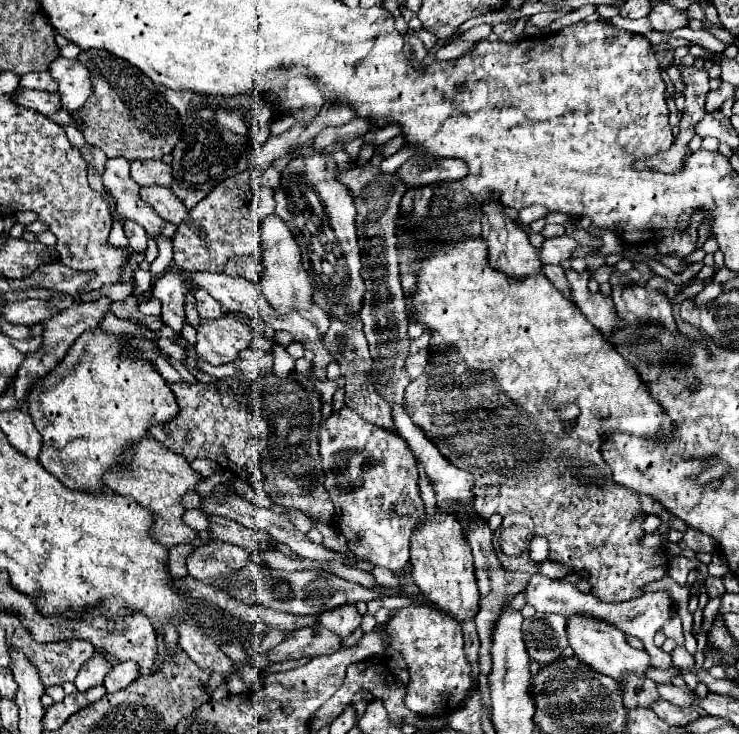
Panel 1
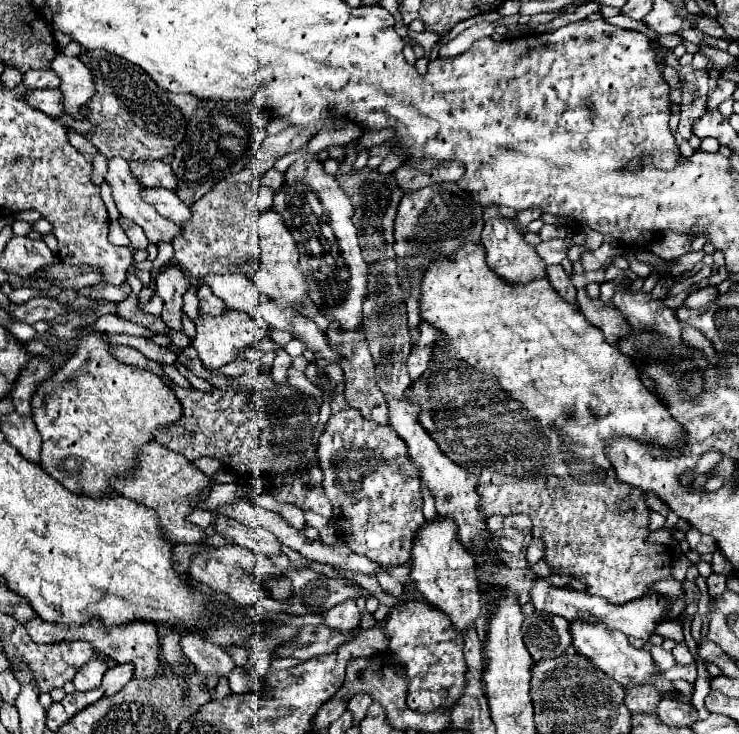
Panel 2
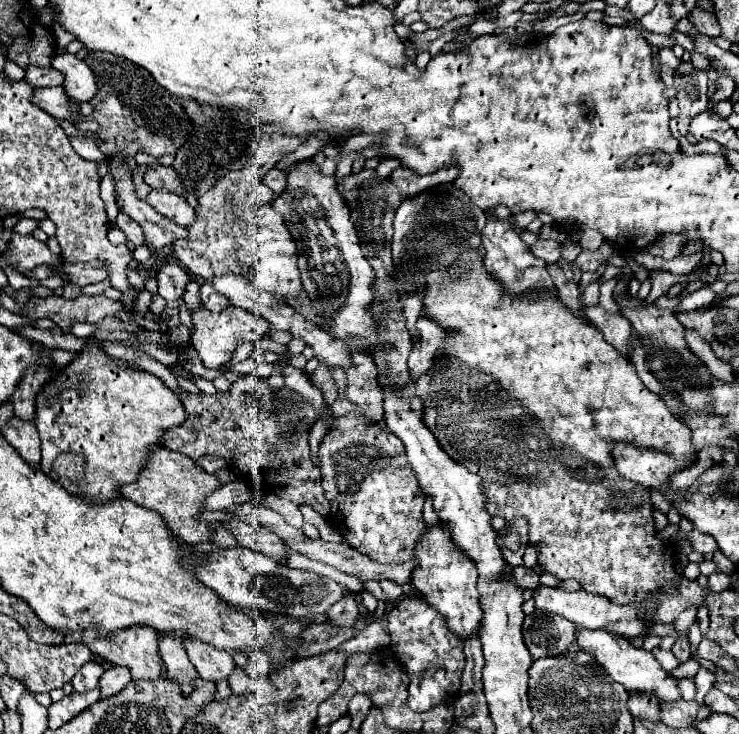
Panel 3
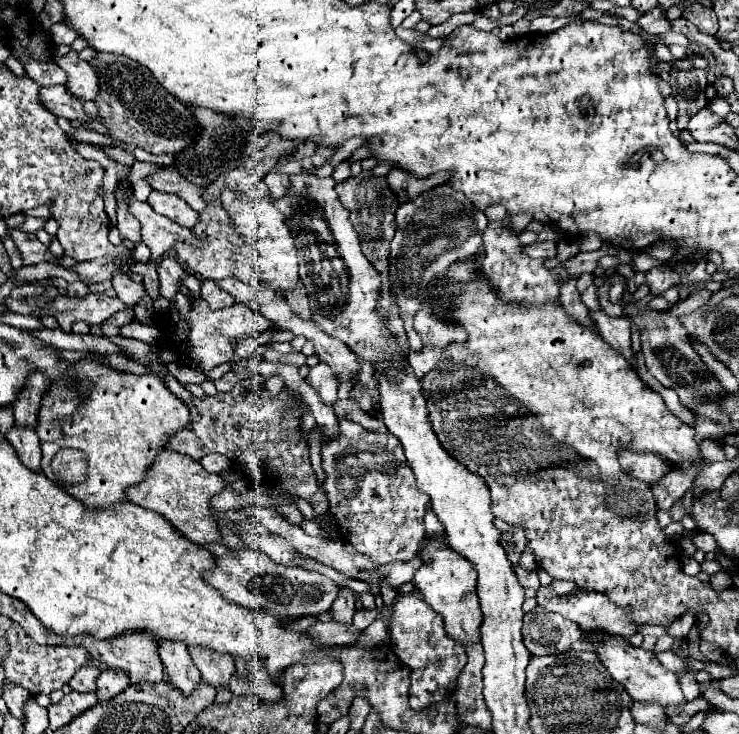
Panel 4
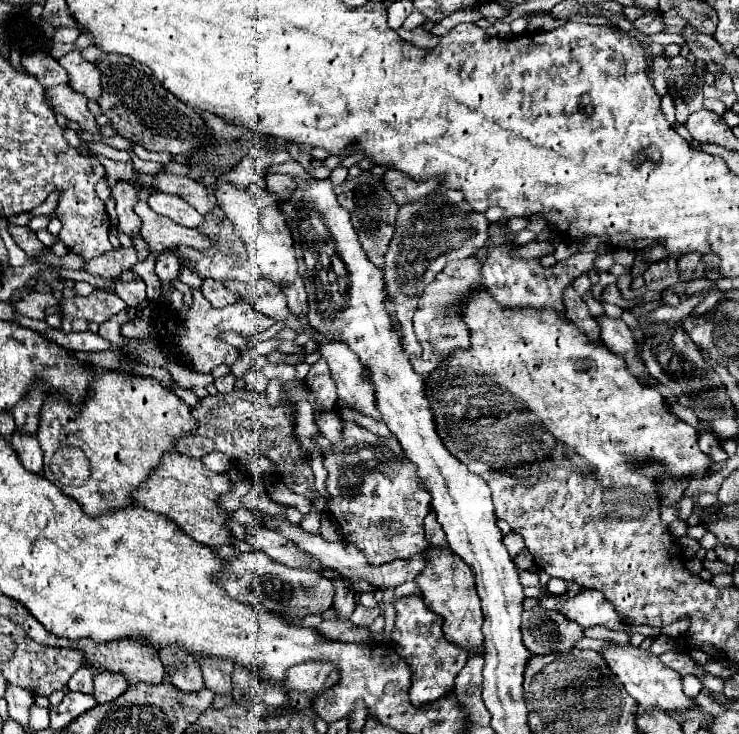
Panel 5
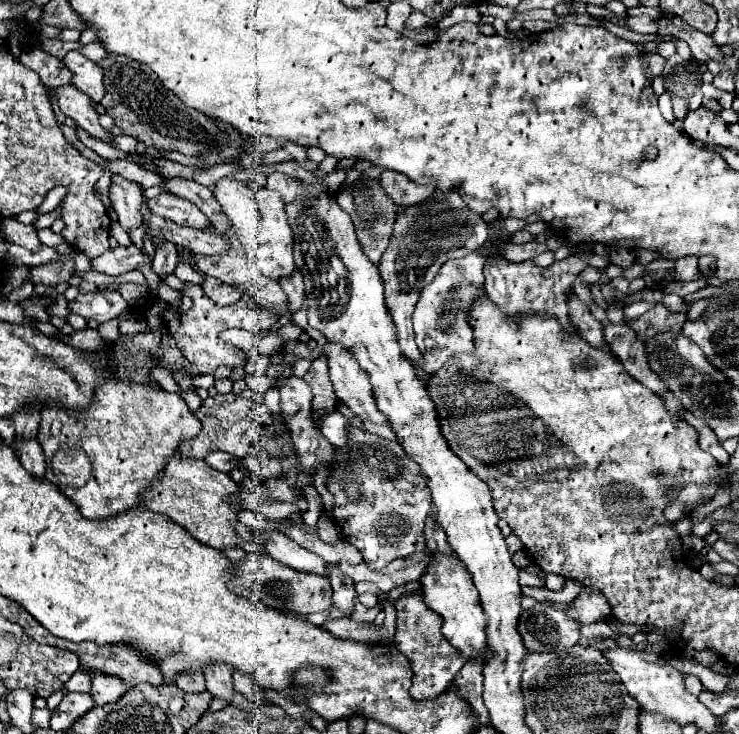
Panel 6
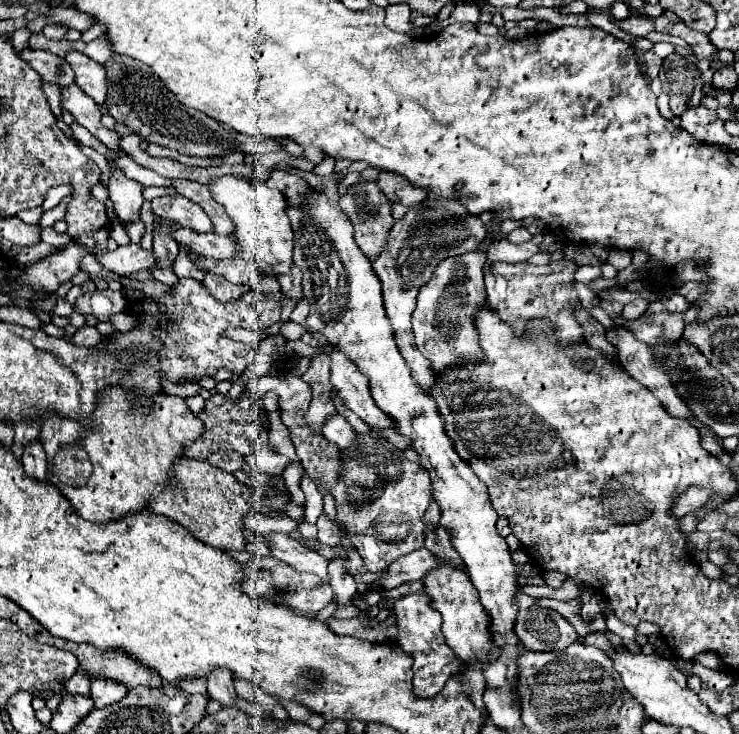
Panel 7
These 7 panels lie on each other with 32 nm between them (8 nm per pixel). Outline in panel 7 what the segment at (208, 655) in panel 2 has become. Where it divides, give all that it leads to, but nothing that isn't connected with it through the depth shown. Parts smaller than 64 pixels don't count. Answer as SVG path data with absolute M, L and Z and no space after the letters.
M214 670L208 680L208 696L216 702L220 702L224 708L226 706L236 706L236 690L234 690L234 680L232 680L232 674L228 670Z

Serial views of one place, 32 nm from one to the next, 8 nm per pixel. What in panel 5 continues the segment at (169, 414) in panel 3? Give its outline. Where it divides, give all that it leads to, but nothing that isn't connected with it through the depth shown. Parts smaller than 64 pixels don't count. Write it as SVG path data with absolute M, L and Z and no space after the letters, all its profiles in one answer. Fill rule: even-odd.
M102 368L94 370L96 380L92 382L90 396L84 404L68 404L64 398L46 398L40 410L40 426L38 440L44 450L44 476L58 484L58 488L76 500L84 514L100 516L112 510L120 510L126 506L134 506L132 500L134 488L140 488L144 480L160 466L164 454L174 450L174 444L180 436L190 436L196 432L198 420L192 416L190 408L170 390L164 390L160 382L154 378L138 378L138 376L122 376L118 372L102 372ZM66 476L74 476L74 486L66 484Z

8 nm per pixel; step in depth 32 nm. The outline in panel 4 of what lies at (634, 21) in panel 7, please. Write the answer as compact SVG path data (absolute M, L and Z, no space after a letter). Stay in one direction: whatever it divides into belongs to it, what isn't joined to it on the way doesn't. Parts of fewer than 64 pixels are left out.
M658 6L652 12L646 12L644 16L638 18L638 28L644 30L646 34L662 34L670 30L670 24L666 20L666 12Z

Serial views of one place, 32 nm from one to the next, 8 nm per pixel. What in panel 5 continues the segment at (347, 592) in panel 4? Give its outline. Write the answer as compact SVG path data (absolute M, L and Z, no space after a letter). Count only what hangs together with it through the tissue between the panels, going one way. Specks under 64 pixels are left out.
M332 578L334 582L334 588L336 588L336 596L334 596L334 608L340 612L340 618L348 618L354 608L356 608L356 602L354 602L354 596L356 592L350 588L350 580L348 578Z

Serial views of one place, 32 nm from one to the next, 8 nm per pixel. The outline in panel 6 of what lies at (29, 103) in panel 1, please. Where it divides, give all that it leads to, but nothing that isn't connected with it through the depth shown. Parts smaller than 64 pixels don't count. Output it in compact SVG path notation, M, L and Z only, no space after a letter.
M68 84L68 86L56 88L56 94L58 94L58 106L66 116L74 118L74 122L80 128L88 130L92 136L96 136L102 142L112 146L114 134L106 132L106 128L102 128L98 124L98 112L92 106L92 100L88 100L88 96L84 96L84 92L80 92L78 88L72 88L72 84Z

